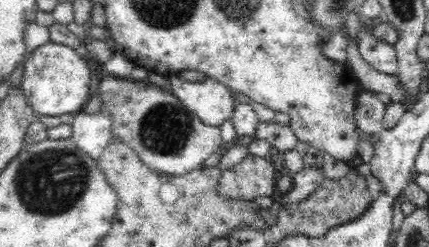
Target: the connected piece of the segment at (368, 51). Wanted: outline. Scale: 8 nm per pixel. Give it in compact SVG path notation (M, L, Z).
M369 27L361 29L363 33L359 35L359 45L357 49L361 51L363 59L379 73L385 75L397 75L399 71L399 61L397 61L397 51L395 45L389 45L385 41L379 41L371 35Z

